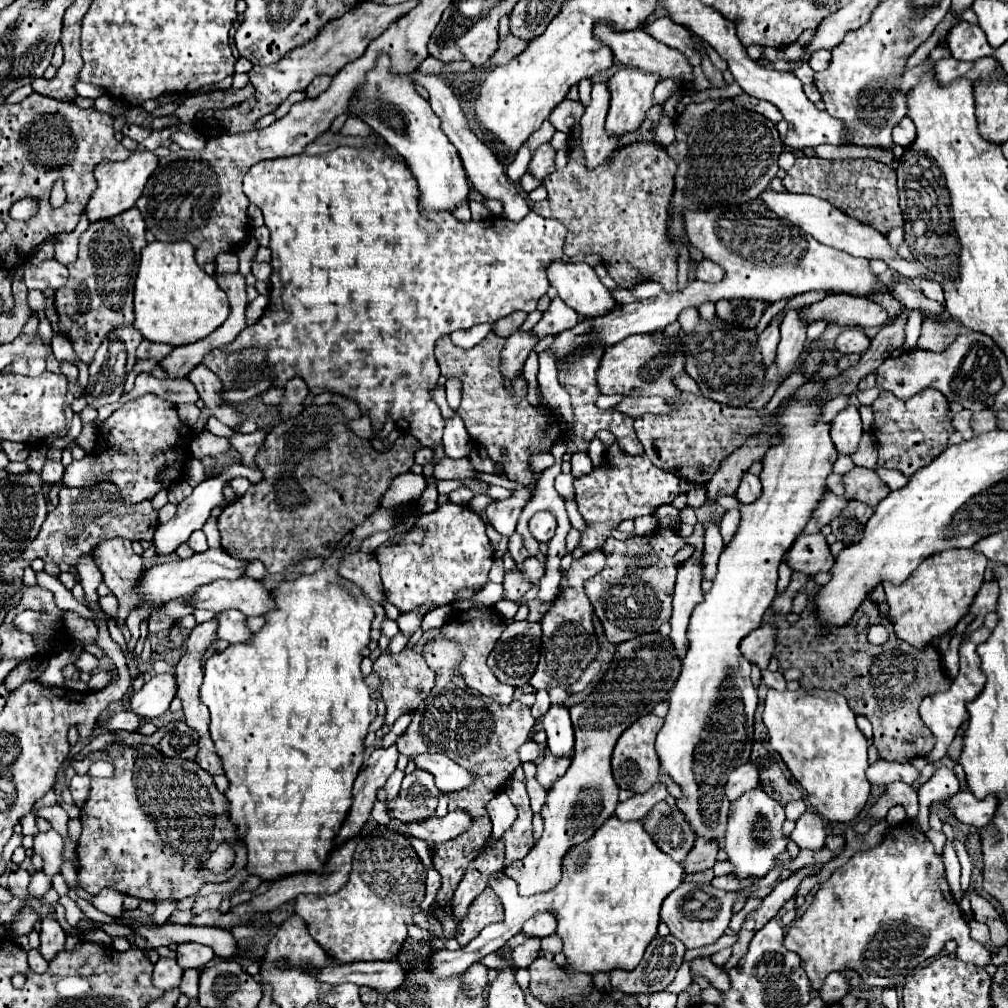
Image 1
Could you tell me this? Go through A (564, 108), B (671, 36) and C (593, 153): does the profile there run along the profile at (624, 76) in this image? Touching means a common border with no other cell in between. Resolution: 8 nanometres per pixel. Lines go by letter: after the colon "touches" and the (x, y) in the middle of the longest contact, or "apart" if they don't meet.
A: apart
B: apart
C: touches (607, 113)

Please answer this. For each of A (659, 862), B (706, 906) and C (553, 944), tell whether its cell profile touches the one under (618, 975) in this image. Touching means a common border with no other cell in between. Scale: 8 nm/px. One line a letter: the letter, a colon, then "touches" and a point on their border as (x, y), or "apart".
A: touches (640, 959)
B: touches (679, 940)
C: apart

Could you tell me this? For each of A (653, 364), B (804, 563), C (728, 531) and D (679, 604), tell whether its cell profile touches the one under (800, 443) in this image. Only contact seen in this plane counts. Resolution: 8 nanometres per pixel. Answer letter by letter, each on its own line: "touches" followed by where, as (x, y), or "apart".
A: apart
B: touches (791, 544)
C: touches (737, 528)
D: touches (688, 625)

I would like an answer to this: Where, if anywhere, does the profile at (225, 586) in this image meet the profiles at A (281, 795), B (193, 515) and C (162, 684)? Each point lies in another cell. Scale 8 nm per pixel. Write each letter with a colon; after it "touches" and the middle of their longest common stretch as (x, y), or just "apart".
A: touches (273, 603)
B: apart
C: apart

